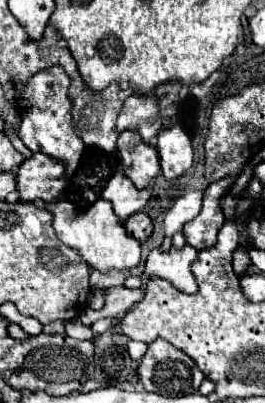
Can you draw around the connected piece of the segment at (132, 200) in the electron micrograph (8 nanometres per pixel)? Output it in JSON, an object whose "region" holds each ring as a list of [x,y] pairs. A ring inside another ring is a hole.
{"region":[[[118,170],[102,190],[102,198],[110,200],[116,216],[126,220],[128,216],[140,212],[148,204],[148,200],[152,198],[152,188],[154,184],[150,184],[150,188],[136,190],[134,184],[124,176],[124,172]]]}

